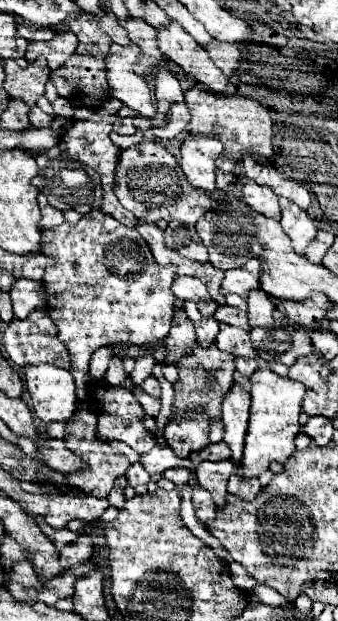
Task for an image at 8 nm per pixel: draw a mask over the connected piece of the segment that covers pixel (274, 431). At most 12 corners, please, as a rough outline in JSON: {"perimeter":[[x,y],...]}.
{"perimeter":[[267,368],[251,376],[245,478],[295,452],[307,388]]}

